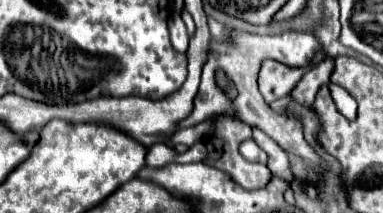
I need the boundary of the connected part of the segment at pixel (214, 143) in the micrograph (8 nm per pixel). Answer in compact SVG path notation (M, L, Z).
M218 117L216 133L206 143L210 151L206 165L212 165L228 173L244 189L260 189L268 185L268 181L272 179L272 173L266 165L250 163L240 155L238 147L246 139L252 139L252 129L244 121Z

